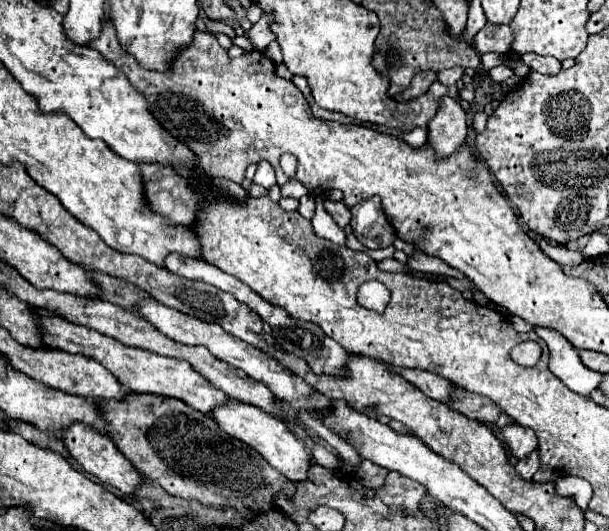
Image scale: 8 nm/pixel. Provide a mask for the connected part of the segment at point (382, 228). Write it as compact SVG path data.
M378 197L362 201L350 211L352 211L352 221L350 221L352 231L366 249L384 249L394 243L396 231L386 219Z

